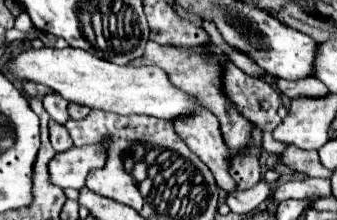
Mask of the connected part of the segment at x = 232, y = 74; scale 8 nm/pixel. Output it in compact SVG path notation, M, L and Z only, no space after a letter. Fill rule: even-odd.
M228 62L226 68L224 68L224 90L226 90L228 98L232 100L232 104L236 104L238 110L240 110L254 126L258 126L258 128L264 130L264 140L262 140L264 150L268 150L268 152L272 152L272 154L278 154L278 152L282 152L284 148L288 148L286 144L276 144L276 140L270 136L270 132L282 122L282 118L280 118L278 112L276 112L278 106L282 104L282 100L280 100L280 94L278 94L268 82L258 80L258 78L252 78L252 76L244 74L240 68L236 68L232 62Z

